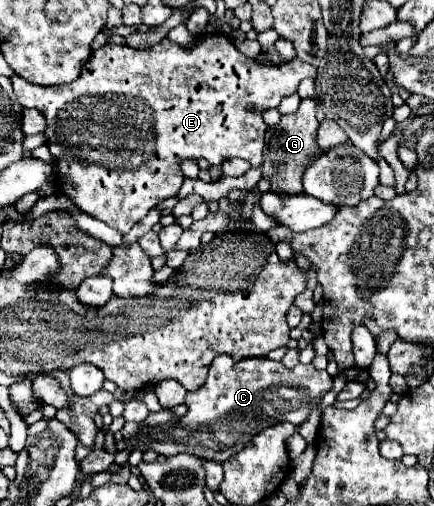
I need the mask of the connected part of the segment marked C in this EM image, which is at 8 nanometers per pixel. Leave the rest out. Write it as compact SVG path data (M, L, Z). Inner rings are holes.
M217 356L211 362L207 382L185 400L189 404L187 414L177 418L171 410L151 412L141 424L141 440L129 442L129 446L151 448L163 456L193 454L223 464L243 450L261 430L279 422L291 422L295 426L305 422L315 400L329 392L331 386L333 378L313 364L297 364L289 370L269 358L235 362L231 356Z

